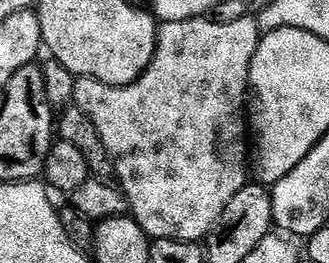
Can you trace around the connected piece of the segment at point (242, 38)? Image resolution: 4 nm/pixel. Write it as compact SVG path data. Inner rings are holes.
M211 17L187 18L181 22L171 23L172 46L157 45L152 62L148 70L136 82L128 86L108 86L105 82L99 82L93 78L76 78L72 101L74 106L80 109L93 121L98 136L111 158L115 181L124 191L128 201L128 209L131 217L142 227L149 239L165 238L166 240L178 240L179 242L200 242L207 239L216 221L222 216L226 204L238 196L238 192L250 182L250 142L246 134L246 110L244 114L244 97L249 97L250 68L254 60L254 52L258 48L262 31L259 21L252 18L236 18L233 22L211 22Z

